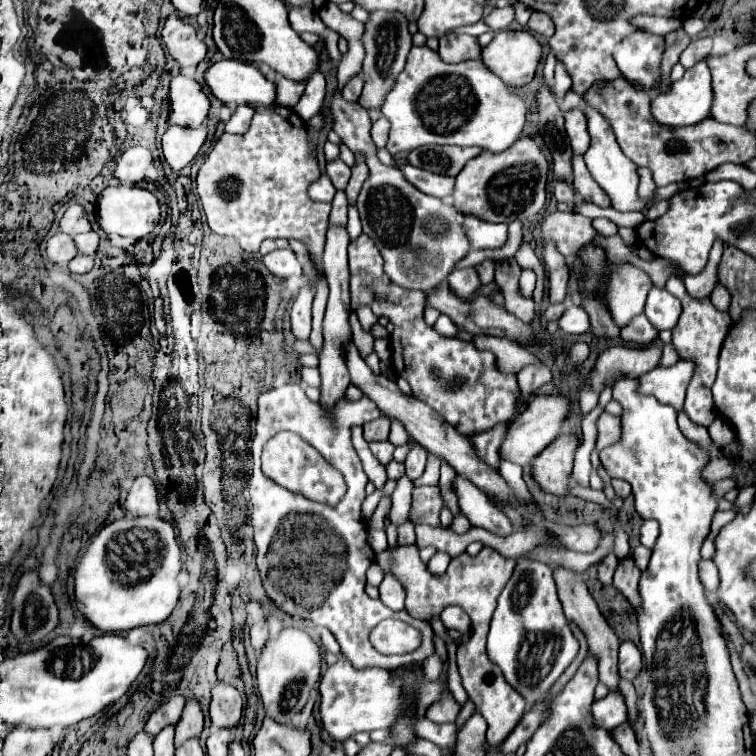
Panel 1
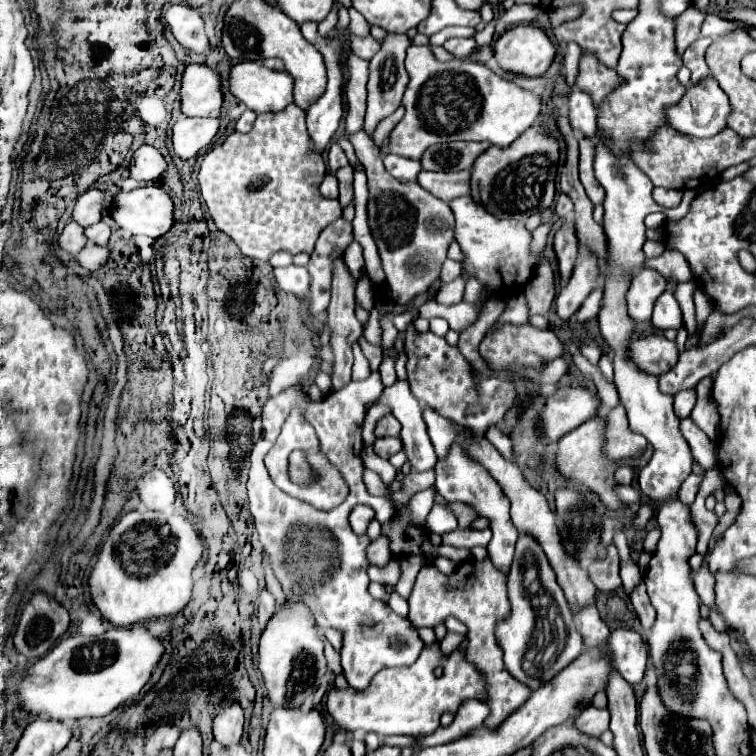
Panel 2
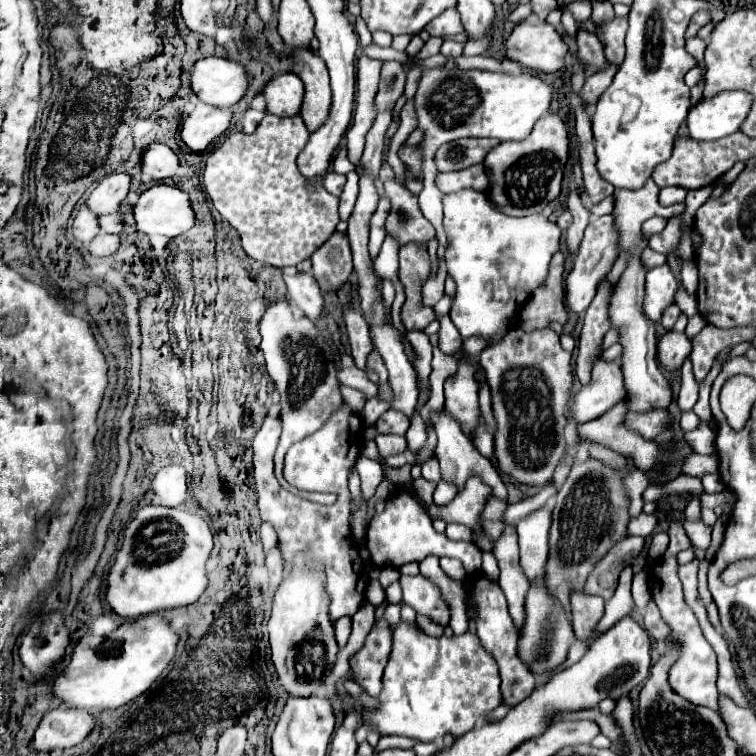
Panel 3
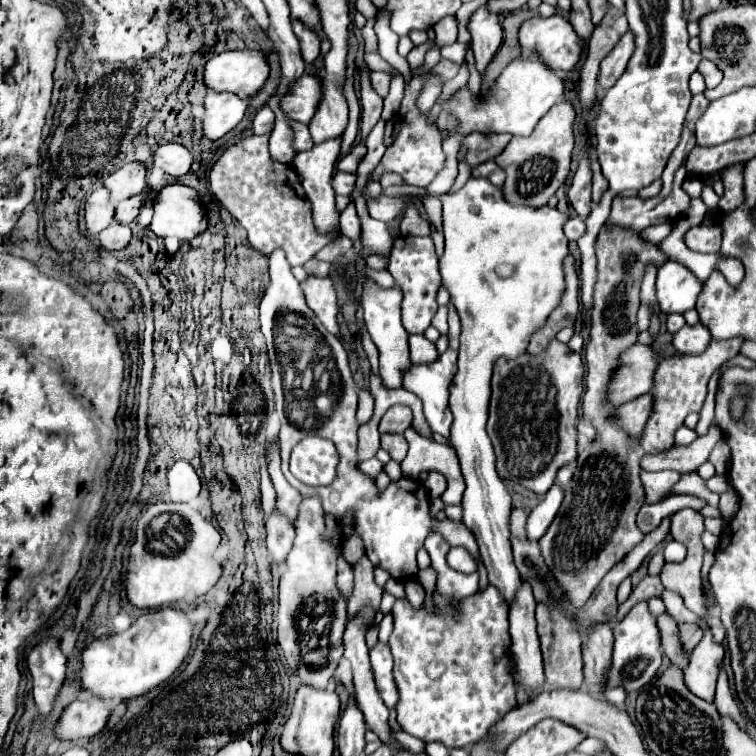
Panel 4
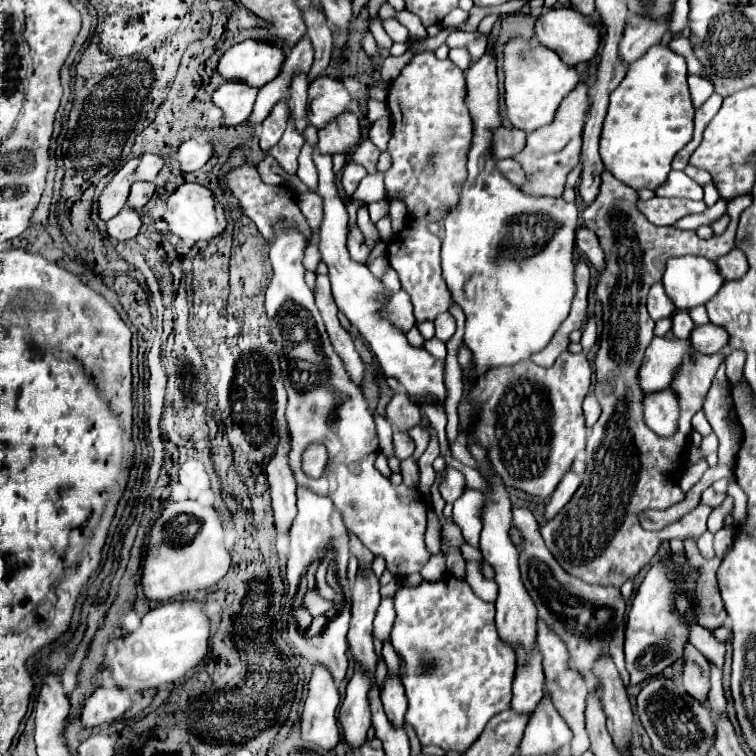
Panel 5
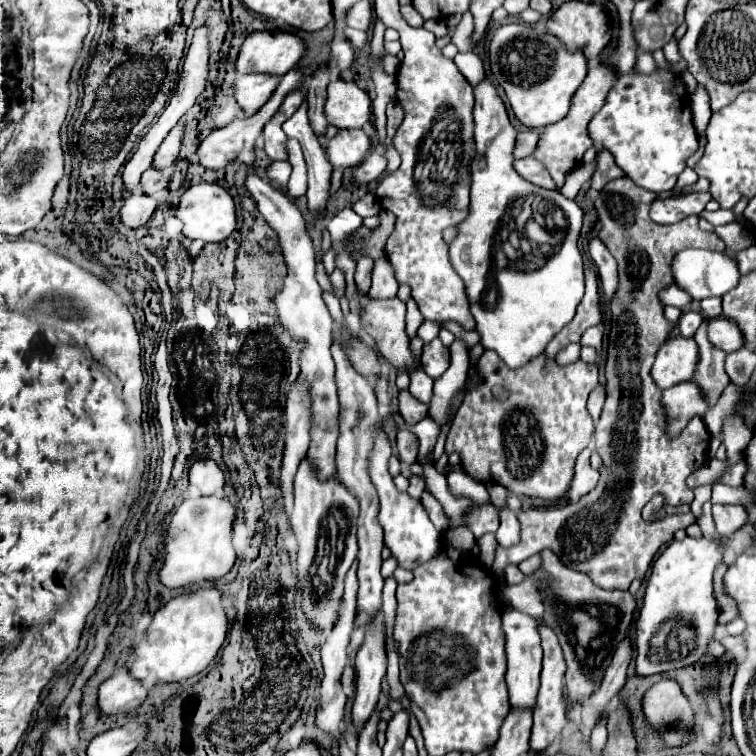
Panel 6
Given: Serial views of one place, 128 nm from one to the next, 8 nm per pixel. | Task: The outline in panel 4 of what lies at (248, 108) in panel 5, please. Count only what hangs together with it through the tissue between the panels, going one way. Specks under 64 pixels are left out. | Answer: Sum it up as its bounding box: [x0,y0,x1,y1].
[204,92,248,140]

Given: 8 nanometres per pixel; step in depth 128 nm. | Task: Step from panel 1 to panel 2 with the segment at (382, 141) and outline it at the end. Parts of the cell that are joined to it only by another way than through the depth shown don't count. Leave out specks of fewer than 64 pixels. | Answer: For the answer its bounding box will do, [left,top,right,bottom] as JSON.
[374,106,404,146]

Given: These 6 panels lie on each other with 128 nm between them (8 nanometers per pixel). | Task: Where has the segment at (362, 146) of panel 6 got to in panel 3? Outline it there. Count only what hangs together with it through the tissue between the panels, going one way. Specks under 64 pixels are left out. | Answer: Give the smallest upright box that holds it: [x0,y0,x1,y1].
[292,48,332,132]

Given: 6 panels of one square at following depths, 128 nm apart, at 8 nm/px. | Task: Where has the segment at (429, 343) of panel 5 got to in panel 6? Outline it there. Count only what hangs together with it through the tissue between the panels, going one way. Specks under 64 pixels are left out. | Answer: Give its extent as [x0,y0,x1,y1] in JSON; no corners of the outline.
[422,338,450,378]

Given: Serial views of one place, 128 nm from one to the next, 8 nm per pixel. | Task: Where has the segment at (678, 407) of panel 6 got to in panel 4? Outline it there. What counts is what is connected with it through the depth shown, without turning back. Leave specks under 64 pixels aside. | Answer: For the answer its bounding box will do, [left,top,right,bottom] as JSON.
[614,394,654,438]

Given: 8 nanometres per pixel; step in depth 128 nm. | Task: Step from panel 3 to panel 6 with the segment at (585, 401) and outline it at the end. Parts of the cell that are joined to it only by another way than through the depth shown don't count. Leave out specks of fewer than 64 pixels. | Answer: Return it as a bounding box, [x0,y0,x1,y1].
[652,338,698,390]

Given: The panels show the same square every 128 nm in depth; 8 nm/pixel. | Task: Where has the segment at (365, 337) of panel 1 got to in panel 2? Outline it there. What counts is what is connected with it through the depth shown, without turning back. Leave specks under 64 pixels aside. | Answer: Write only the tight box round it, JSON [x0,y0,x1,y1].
[358,338,382,370]

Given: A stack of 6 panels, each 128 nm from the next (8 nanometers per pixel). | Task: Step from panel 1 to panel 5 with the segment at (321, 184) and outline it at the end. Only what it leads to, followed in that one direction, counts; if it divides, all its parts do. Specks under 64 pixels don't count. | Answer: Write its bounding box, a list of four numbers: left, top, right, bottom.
[342,162,368,196]

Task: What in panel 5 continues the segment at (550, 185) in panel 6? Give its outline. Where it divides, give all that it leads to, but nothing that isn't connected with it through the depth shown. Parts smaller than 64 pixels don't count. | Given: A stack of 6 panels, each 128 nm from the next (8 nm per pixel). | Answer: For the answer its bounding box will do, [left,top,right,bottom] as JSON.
[498,158,528,186]

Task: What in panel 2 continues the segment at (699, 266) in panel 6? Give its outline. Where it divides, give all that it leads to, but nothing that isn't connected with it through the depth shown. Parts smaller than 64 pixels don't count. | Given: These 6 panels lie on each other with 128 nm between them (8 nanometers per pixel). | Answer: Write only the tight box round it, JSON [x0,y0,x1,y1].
[628,268,668,322]

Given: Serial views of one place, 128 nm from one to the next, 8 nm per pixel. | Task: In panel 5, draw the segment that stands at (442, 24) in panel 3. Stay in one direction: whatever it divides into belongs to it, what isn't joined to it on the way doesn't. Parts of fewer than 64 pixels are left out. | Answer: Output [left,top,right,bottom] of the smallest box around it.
[446,32,488,64]

